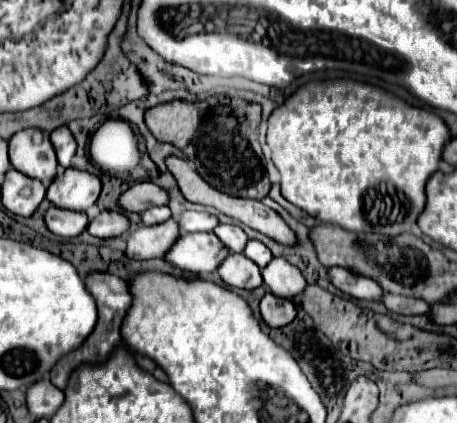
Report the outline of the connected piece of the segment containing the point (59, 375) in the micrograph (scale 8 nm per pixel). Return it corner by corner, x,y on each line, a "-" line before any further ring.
93,271
85,277
85,285
89,289
89,293
93,295
95,303
97,303
97,311
99,311
99,319
97,319
97,325
95,325
95,331
83,341
83,347
79,347
79,351
71,351
71,355
63,355
63,359
59,359
59,363
55,363
55,367
51,369
51,383
55,387
65,387
67,385
67,379
69,379
69,373
81,365
81,363
103,363
109,353
115,349
115,347
125,347
127,345
123,343
121,335
119,335
119,325
131,305
131,295
129,295
129,287
123,279
115,277
115,275
109,275
109,273
101,273
101,271

